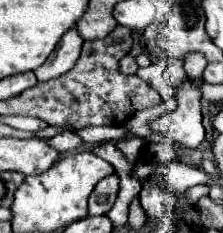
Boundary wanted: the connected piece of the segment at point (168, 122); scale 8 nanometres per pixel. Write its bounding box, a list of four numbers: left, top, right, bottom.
[150,78,204,148]

